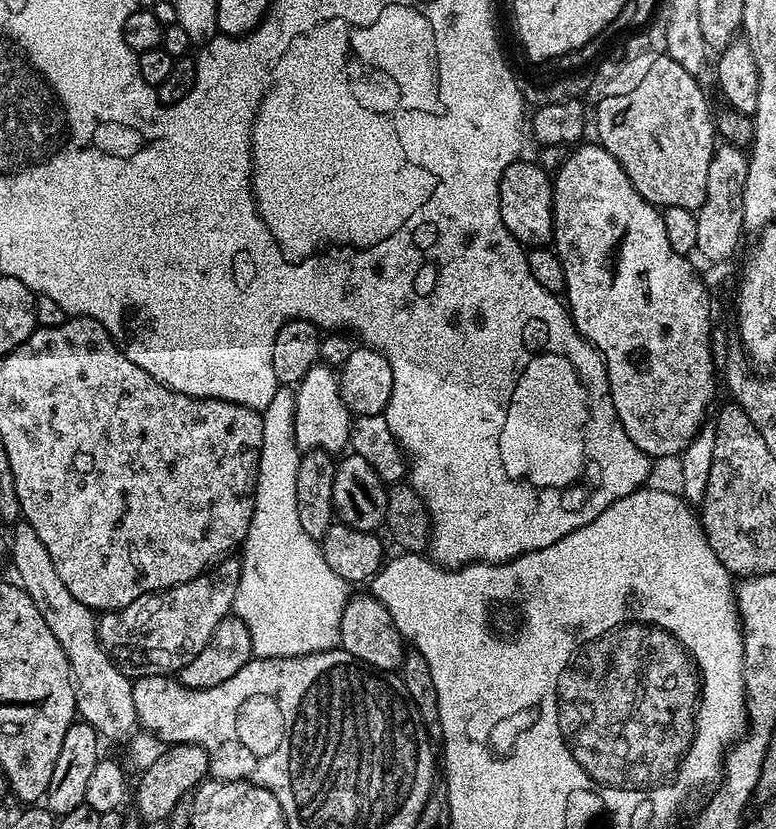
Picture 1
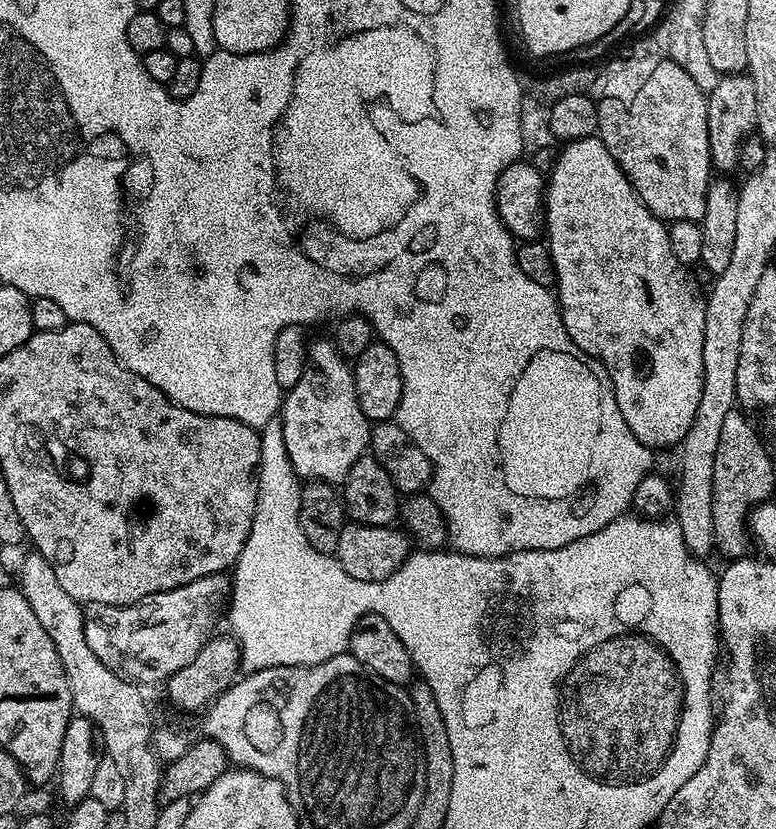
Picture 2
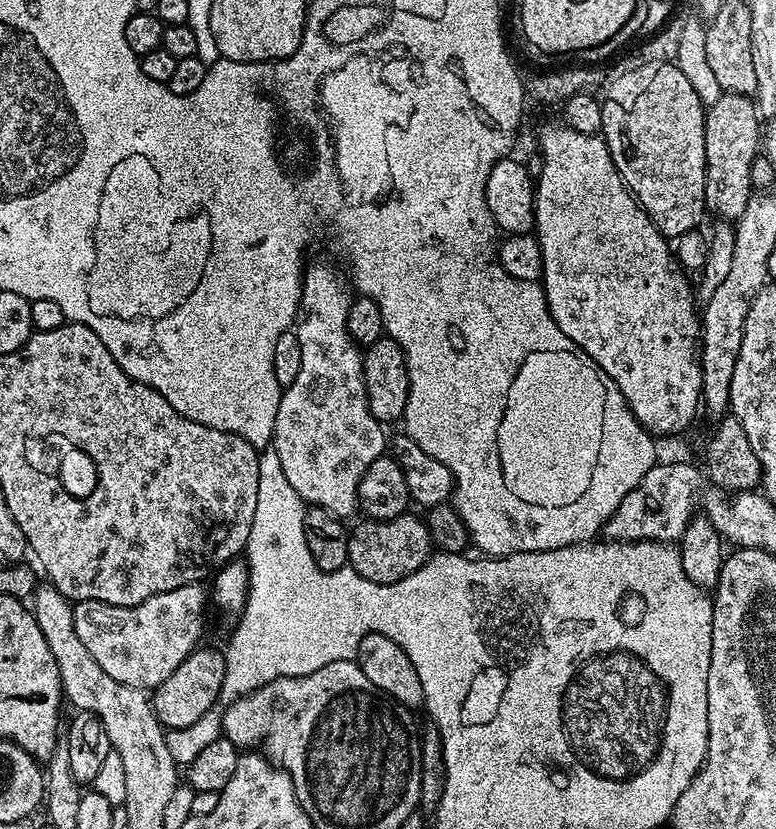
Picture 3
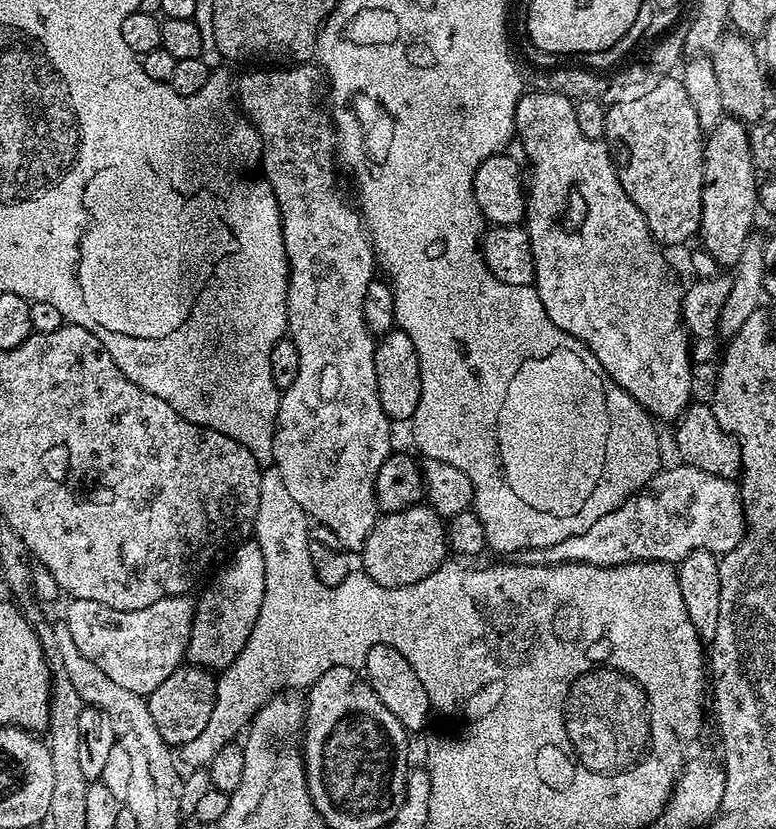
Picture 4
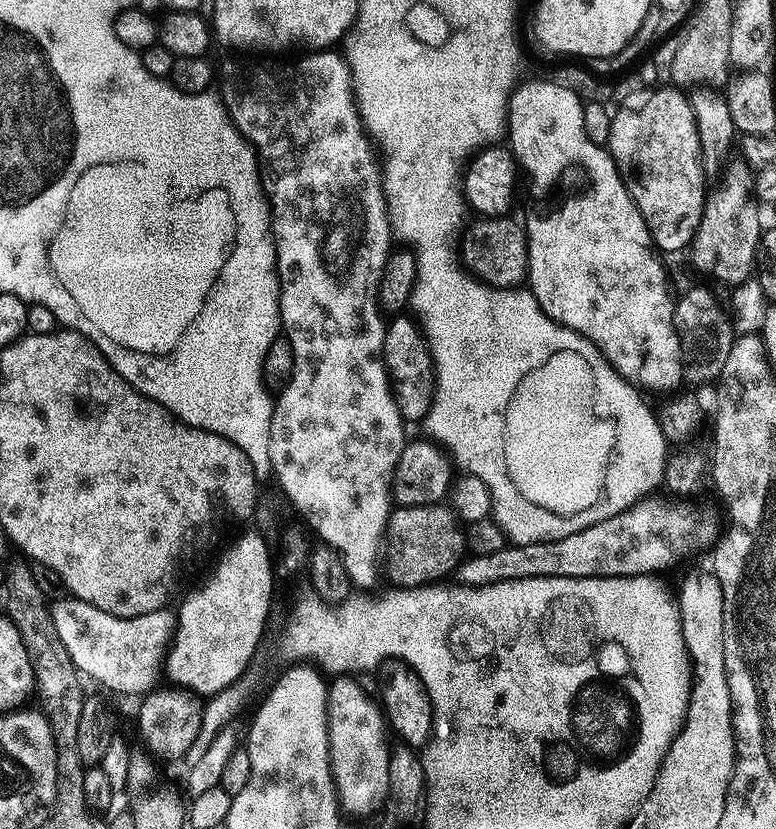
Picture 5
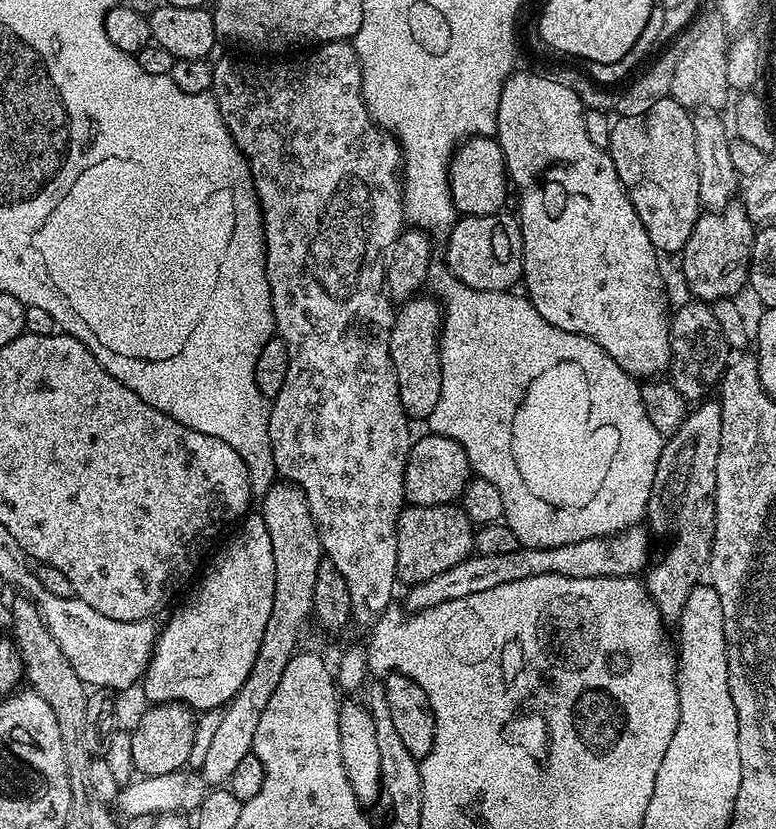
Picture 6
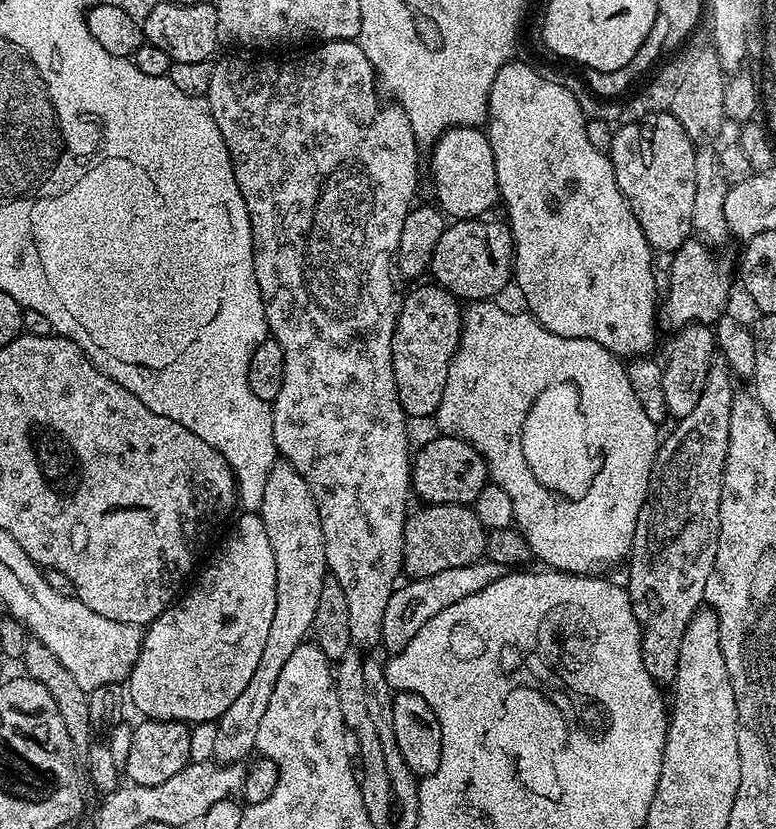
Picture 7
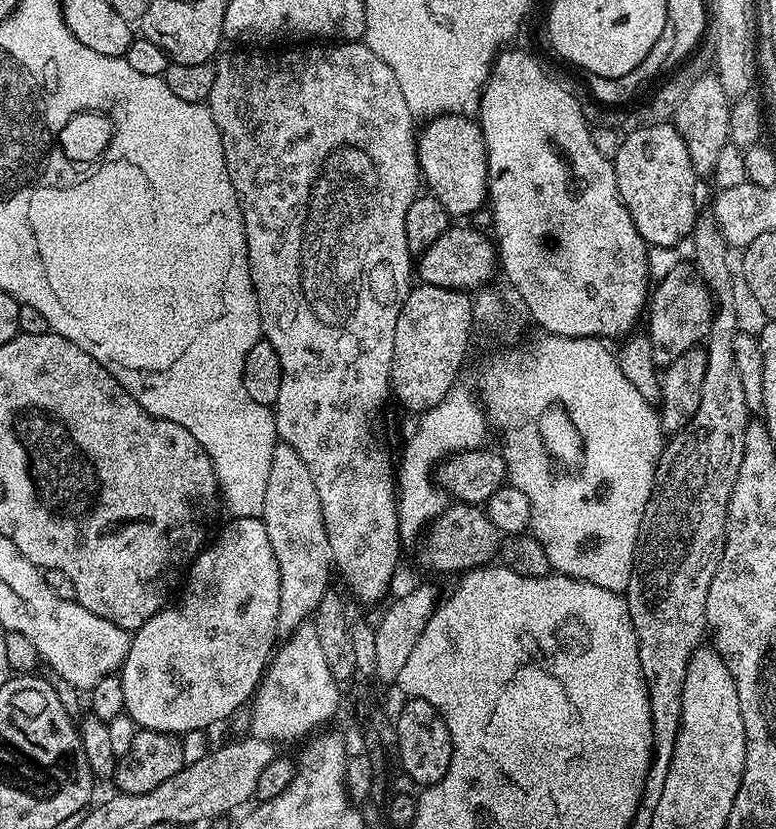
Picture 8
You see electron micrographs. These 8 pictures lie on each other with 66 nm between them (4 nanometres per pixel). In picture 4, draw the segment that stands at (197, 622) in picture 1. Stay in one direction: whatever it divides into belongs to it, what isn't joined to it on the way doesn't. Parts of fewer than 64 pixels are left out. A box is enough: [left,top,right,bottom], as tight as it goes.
[66,595,196,698]

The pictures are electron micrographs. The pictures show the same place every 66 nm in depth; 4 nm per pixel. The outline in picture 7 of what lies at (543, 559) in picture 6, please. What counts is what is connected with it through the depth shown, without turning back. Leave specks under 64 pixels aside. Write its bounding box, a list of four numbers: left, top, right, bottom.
[380,558,506,654]

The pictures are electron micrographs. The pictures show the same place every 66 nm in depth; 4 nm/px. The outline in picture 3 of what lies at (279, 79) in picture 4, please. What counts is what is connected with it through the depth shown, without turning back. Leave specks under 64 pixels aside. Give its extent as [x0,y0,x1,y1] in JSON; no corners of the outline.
[271,264,385,518]

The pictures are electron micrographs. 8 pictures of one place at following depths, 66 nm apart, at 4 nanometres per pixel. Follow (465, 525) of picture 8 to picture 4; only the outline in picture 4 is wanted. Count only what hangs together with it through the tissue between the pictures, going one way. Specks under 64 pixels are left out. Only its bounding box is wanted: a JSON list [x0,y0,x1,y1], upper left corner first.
[358,503,450,588]

